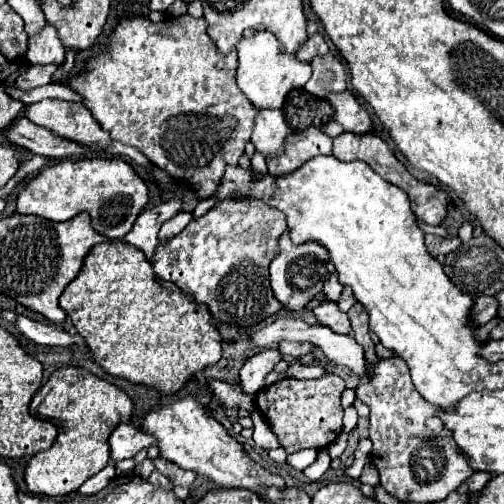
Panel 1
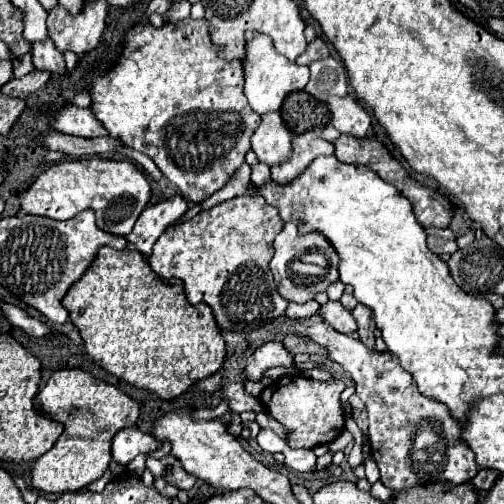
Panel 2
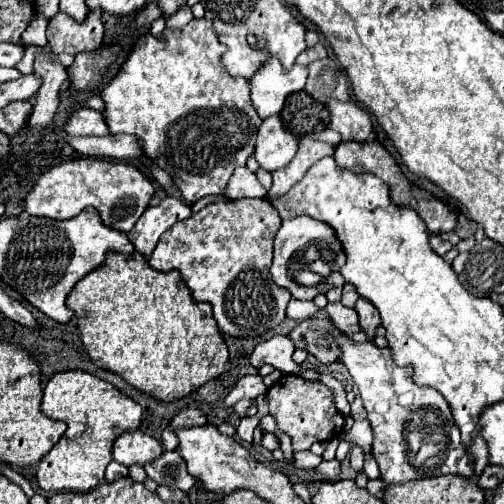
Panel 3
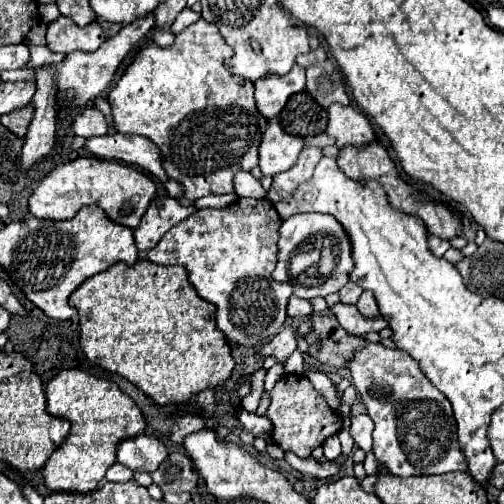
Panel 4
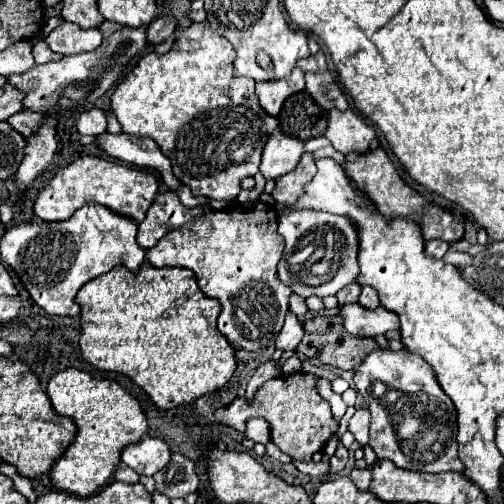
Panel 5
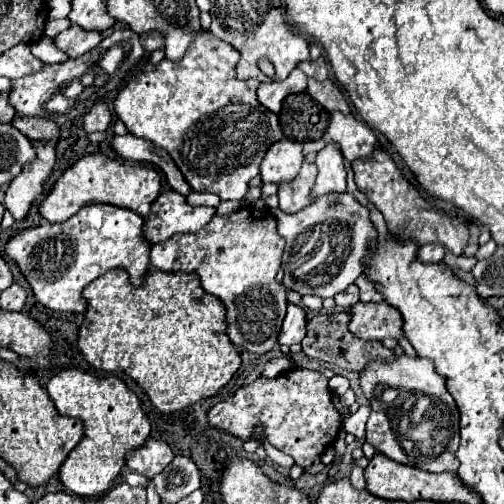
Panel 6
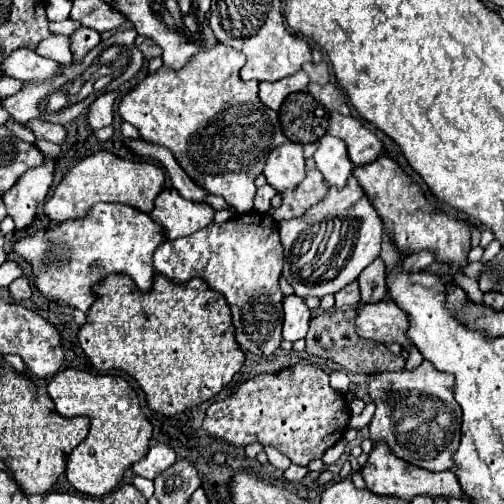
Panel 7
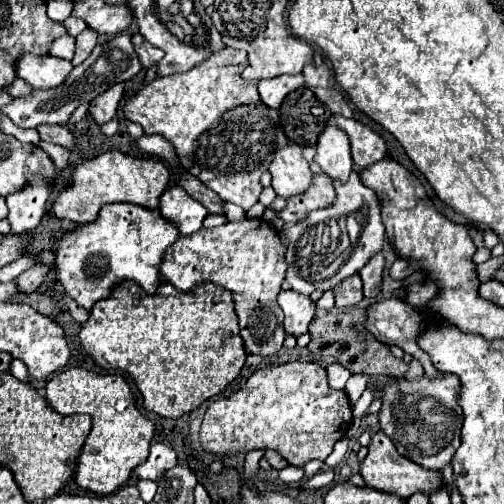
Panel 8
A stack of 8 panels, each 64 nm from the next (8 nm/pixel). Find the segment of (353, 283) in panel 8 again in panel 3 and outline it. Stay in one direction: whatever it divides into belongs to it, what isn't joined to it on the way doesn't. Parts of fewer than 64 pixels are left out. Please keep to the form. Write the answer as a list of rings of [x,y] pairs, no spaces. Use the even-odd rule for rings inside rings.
[[[344,284],[344,288],[342,288],[342,304],[352,308],[358,298],[360,298],[360,296],[356,294],[356,286],[354,286],[354,284]]]

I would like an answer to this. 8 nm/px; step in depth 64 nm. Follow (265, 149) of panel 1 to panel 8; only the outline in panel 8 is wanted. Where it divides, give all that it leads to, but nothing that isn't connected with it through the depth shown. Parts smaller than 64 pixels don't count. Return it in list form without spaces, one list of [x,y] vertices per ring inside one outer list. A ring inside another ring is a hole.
[[[290,144],[280,152],[276,152],[270,164],[270,174],[272,174],[272,188],[284,200],[300,196],[300,192],[306,192],[306,188],[314,180],[310,164],[304,160],[302,148],[298,144]]]

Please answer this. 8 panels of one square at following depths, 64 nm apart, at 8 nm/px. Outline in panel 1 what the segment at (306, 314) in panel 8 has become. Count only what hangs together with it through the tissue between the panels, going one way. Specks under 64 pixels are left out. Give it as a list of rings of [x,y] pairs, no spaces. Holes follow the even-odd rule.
[[[268,348],[252,358],[246,360],[246,364],[240,368],[240,384],[246,394],[256,394],[264,386],[266,374],[282,360],[282,354],[278,348]]]

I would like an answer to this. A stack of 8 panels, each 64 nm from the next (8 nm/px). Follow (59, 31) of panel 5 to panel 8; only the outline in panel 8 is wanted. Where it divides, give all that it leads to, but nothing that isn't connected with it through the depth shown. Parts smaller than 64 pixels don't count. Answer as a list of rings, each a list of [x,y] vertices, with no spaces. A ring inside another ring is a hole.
[[[90,28],[84,30],[84,32],[76,38],[76,54],[74,54],[74,58],[72,58],[72,64],[74,64],[74,66],[82,64],[82,62],[86,60],[86,56],[94,50],[96,38],[98,38],[98,34],[92,32]]]

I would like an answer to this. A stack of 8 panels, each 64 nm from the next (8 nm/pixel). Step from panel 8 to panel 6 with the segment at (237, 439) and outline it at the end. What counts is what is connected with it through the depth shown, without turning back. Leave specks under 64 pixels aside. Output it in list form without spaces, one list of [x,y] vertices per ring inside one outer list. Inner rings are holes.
[[[292,368],[276,378],[256,378],[252,384],[238,388],[228,400],[214,404],[208,412],[208,422],[244,442],[254,440],[252,434],[256,428],[264,428],[264,440],[290,454],[302,468],[312,466],[312,462],[336,442],[342,430],[340,412],[332,402],[328,378],[318,370],[306,368]]]

